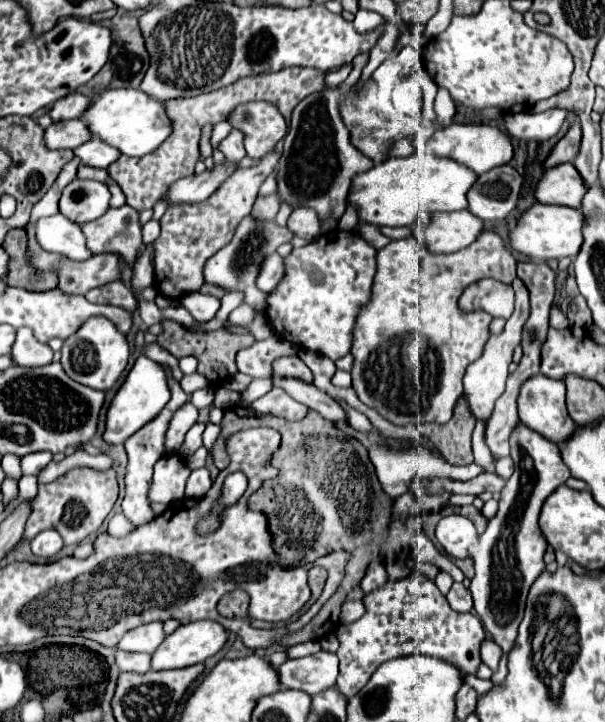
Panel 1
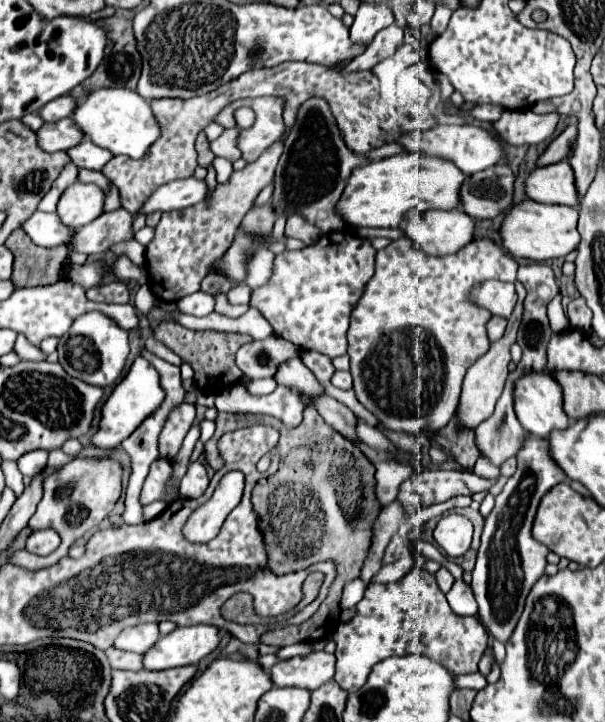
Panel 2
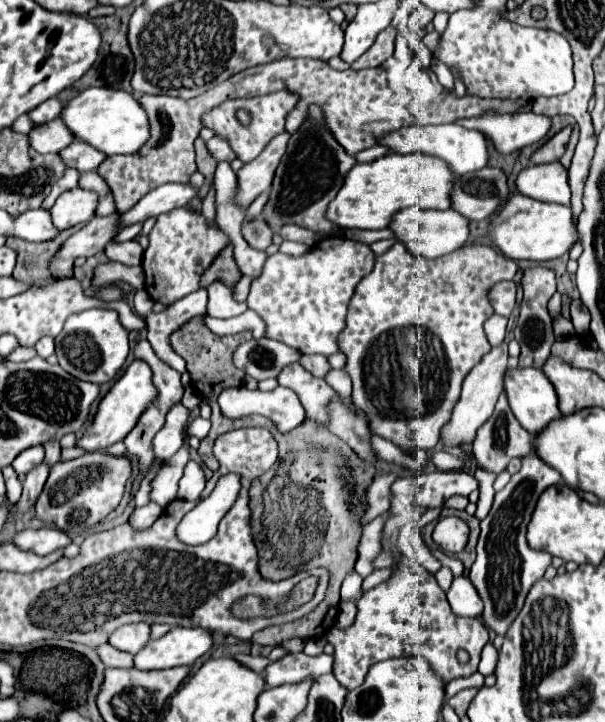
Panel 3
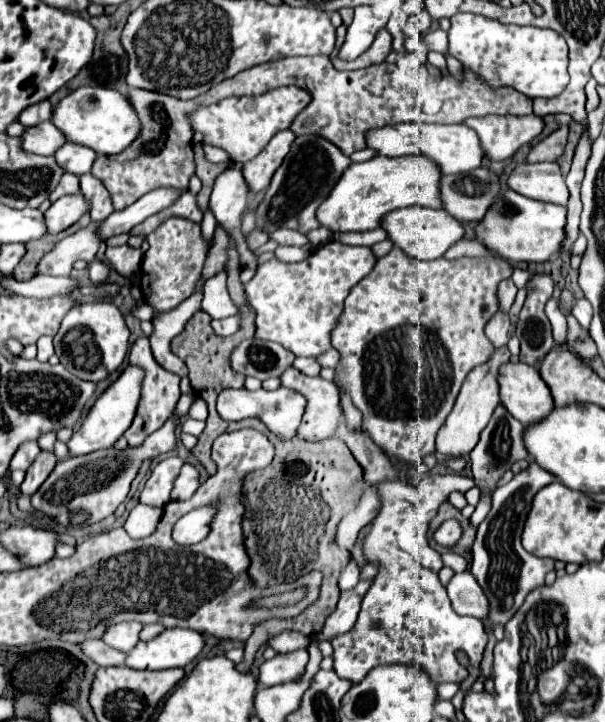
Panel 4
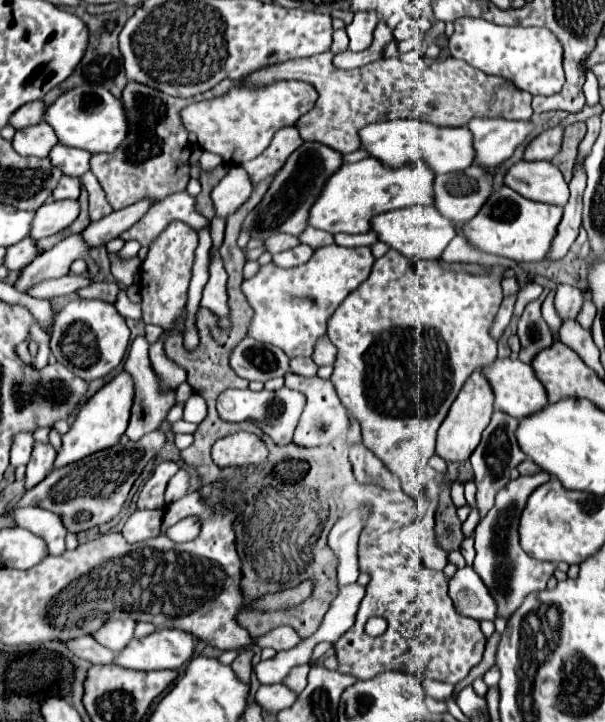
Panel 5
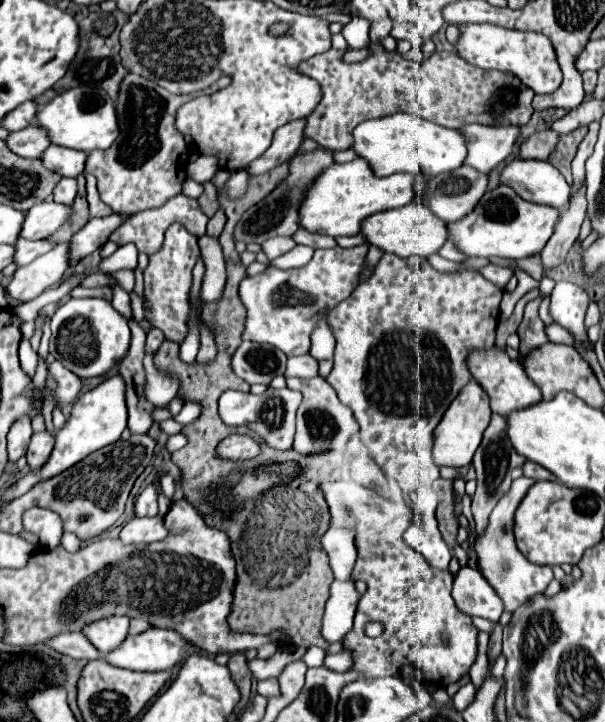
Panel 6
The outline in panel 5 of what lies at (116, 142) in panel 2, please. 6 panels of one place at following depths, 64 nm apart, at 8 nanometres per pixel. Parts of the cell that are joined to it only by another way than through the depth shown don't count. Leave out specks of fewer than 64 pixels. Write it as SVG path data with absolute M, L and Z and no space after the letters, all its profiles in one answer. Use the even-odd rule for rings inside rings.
M84 84L64 92L52 106L48 106L46 122L54 128L60 144L84 148L92 154L114 152L120 148L130 128L122 100L98 84Z

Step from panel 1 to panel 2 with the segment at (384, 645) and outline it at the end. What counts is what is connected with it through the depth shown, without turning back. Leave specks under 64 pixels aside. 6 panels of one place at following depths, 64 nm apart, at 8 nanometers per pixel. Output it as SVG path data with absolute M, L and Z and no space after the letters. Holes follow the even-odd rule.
M414 566L396 584L368 586L356 608L358 614L348 624L340 624L332 634L338 646L334 680L346 692L360 690L374 664L390 656L422 654L440 662L458 676L478 672L478 662L488 648L488 632L478 616L454 614L446 596L436 586L436 578L420 566Z

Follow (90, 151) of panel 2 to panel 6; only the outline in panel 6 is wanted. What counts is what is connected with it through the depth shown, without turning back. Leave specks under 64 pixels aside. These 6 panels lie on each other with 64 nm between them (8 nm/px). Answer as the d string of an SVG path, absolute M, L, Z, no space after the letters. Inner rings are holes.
M50 146L44 154L42 154L42 162L48 170L58 172L60 176L70 176L76 178L78 174L84 172L86 168L86 152L78 152L72 148L58 148L58 146Z

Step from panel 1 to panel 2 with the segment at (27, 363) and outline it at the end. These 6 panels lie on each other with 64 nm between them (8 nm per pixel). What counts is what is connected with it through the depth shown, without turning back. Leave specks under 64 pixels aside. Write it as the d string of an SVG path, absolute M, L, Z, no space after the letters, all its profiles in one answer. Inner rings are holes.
M18 334L18 340L16 340L16 346L14 346L16 354L20 356L20 360L28 360L28 362L38 362L38 360L46 360L46 354L42 352L40 346L28 342L26 336Z

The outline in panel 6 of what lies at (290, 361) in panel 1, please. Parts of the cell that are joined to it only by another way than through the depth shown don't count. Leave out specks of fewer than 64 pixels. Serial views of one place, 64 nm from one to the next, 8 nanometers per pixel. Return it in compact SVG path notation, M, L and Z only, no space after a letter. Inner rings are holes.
M320 376L302 380L302 378L286 378L290 390L300 390L304 400L298 408L298 422L296 422L296 436L294 436L294 450L302 454L314 454L330 448L344 446L354 434L358 434L358 422L354 420L348 406L344 406L334 388Z

